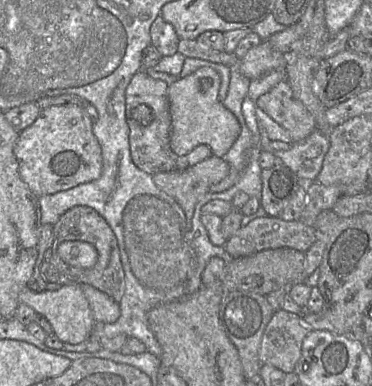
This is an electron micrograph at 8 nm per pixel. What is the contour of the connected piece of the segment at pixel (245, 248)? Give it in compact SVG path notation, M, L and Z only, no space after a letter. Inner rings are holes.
M263 216L242 226L223 245L230 258L245 257L262 250L291 248L306 252L317 240L314 226L300 220L285 221L280 217Z

